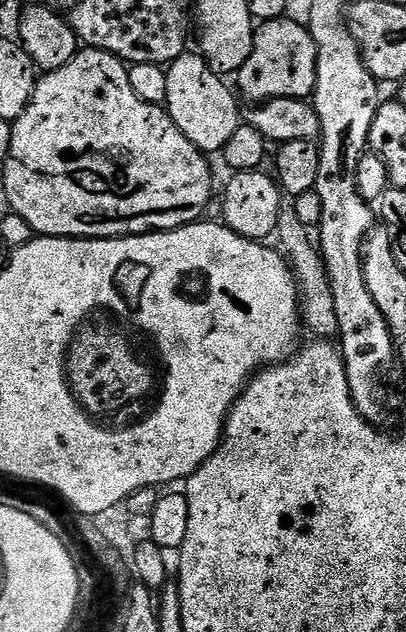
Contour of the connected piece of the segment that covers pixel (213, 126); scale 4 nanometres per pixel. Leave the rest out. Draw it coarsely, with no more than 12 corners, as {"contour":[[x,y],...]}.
{"contour":[[203,55],[166,70],[166,110],[199,151],[242,126],[233,88]]}

